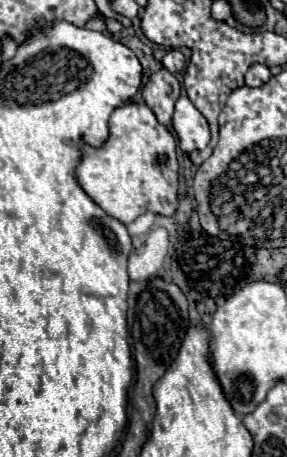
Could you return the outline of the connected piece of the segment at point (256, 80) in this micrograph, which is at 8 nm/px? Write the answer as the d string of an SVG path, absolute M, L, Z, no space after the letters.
M251 65L245 73L245 85L247 87L261 87L271 79L271 71L265 65Z

